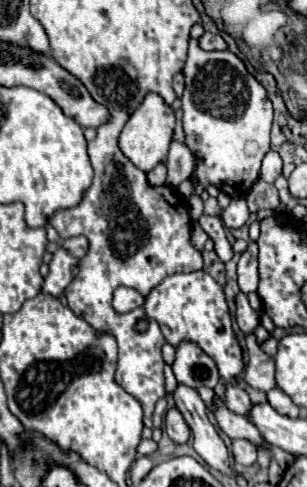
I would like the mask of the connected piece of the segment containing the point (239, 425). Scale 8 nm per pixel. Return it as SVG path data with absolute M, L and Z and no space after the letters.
M214 394L214 416L216 416L216 422L220 426L220 430L230 436L230 438L246 438L250 440L258 450L264 448L264 438L260 436L258 428L246 418L246 416L236 416L234 412L230 412L226 408L226 402Z

